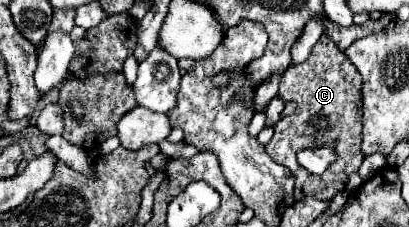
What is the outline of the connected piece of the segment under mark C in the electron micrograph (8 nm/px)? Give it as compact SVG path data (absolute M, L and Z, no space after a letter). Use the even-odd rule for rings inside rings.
M323 34L313 46L309 58L303 64L291 64L279 82L277 96L297 104L295 112L281 118L275 126L275 134L265 146L267 154L281 166L295 174L295 200L305 196L317 200L331 200L337 192L343 192L347 176L357 172L365 154L361 152L361 76L349 58L337 48L337 44ZM319 142L337 144L337 160L325 174L305 174L295 160L297 150L305 146L319 146Z

